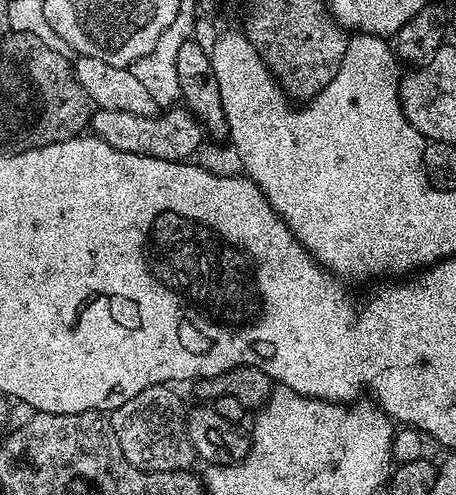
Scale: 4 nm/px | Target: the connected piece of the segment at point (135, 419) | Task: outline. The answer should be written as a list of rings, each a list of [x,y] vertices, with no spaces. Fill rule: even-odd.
[[[155,384],[134,394],[130,402],[118,406],[110,413],[112,429],[118,438],[118,446],[122,446],[122,454],[126,462],[130,462],[136,468],[141,468],[143,472],[182,472],[191,469],[192,463],[197,463],[196,451],[184,425],[186,408],[180,405],[179,398],[172,391],[173,389],[167,384]]]

